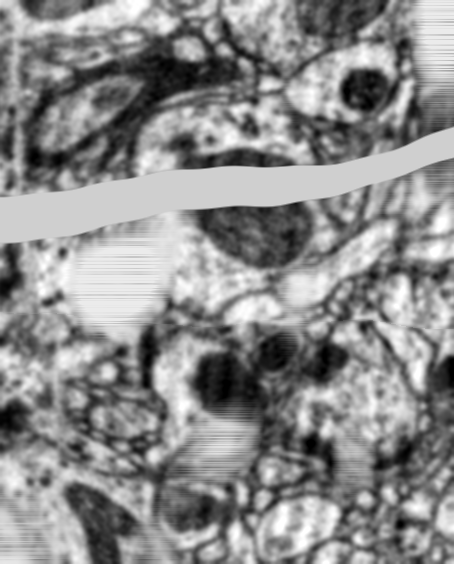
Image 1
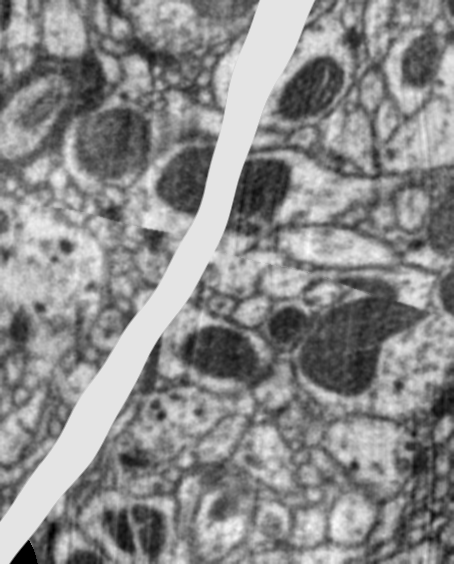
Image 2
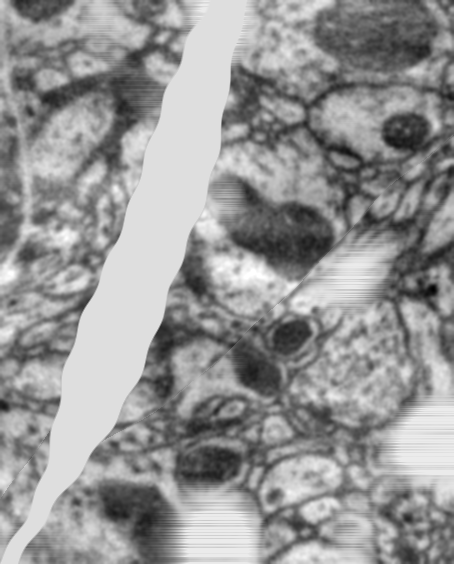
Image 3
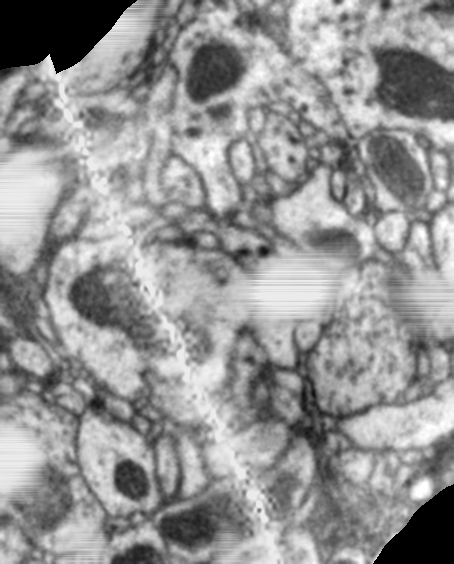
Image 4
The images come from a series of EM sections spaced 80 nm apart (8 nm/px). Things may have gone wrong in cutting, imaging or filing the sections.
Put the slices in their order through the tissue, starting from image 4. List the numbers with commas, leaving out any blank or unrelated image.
4, 3, 1, 2

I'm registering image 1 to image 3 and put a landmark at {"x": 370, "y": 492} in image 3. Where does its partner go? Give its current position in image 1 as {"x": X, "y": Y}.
{"x": 374, "y": 525}

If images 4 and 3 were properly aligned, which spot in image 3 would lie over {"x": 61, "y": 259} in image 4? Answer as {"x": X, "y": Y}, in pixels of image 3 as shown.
{"x": 119, "y": 152}

